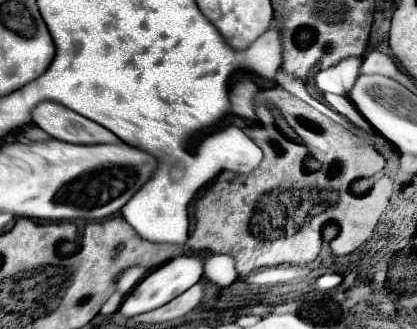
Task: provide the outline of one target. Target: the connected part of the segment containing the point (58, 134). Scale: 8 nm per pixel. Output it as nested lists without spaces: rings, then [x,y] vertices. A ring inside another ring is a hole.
[[[40,102],[32,110],[32,122],[52,138],[72,142],[72,144],[118,144],[120,142],[120,138],[112,134],[108,128],[56,102]]]

